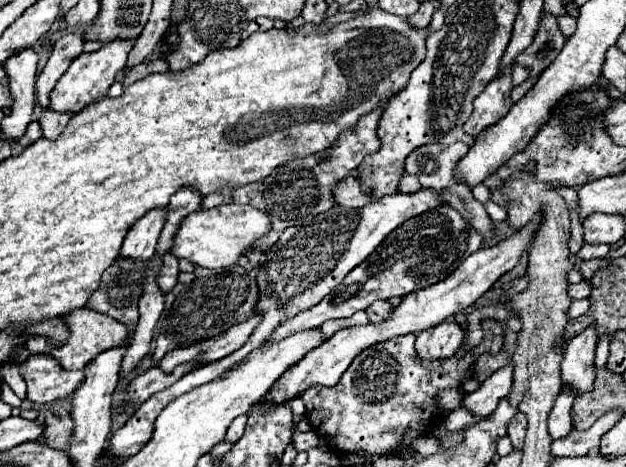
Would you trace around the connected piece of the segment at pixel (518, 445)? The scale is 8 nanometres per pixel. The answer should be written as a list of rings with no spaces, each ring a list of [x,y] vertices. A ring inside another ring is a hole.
[[[518,412],[510,424],[508,424],[508,436],[512,440],[514,450],[522,450],[524,446],[524,436],[526,436],[526,416],[522,412]]]

